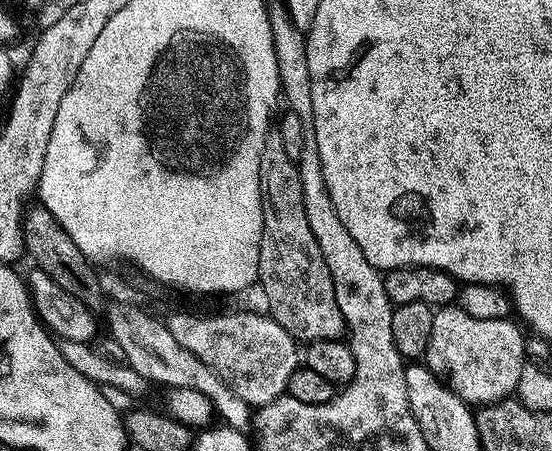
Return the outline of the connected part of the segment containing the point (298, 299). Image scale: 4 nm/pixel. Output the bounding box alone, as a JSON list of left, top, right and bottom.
[259,132,347,344]

